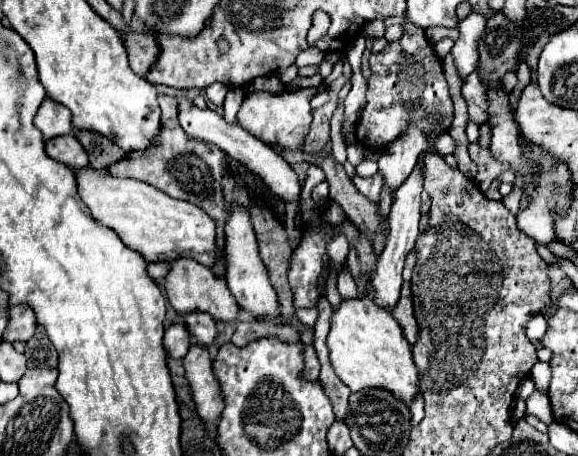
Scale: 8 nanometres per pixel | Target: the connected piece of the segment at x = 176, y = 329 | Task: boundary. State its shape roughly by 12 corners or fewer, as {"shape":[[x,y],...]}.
{"shape":[[182,322],[164,332],[168,358],[184,358],[190,334]]}

